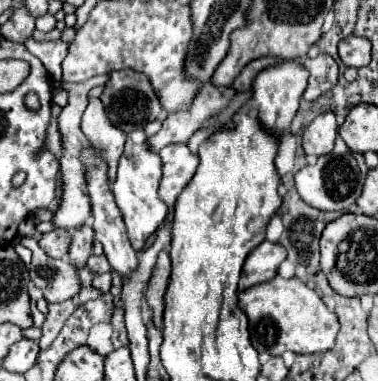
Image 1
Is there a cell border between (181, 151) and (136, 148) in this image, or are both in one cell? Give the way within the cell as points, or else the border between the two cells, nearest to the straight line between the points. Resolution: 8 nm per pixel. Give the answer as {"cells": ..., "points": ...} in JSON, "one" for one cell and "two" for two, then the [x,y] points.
{"cells":"two","points":[[158,153],[163,162],[163,178],[159,185],[159,197],[169,207]]}

